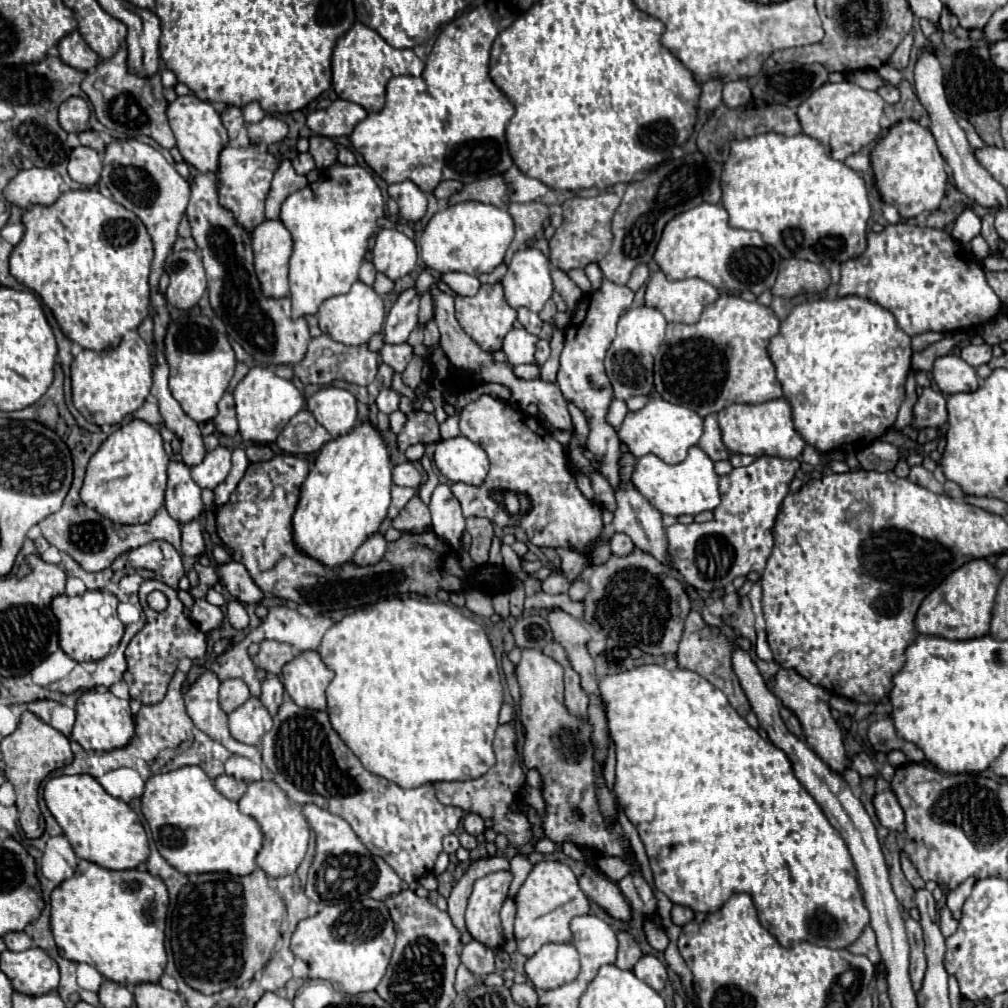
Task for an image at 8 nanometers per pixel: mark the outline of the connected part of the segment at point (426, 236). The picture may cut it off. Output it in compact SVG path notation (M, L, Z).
M460 202L438 210L424 228L420 238L420 258L422 262L440 272L464 272L470 276L480 276L492 272L504 262L508 244L514 238L514 222L506 208L498 208L482 202Z

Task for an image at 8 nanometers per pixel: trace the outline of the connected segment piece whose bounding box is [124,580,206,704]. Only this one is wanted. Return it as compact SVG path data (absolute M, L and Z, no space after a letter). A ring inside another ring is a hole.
M146 580L140 586L140 604L146 614L146 624L126 646L124 656L126 656L128 668L124 672L124 680L130 686L130 700L136 700L140 704L156 704L164 698L166 688L176 672L176 664L180 658L186 656L192 660L200 660L206 656L206 640L204 640L204 632L200 632L200 628L190 618L184 616L184 612L182 612L184 604L180 602L176 590L162 584L160 580ZM152 590L160 590L166 594L170 604L164 612L154 612L148 608L146 596Z

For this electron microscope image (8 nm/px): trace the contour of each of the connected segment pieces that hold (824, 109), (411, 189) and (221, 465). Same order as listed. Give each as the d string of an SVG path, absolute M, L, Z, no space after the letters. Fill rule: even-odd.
M854 82L840 84L822 84L812 92L808 100L798 106L798 120L802 124L802 132L820 144L830 148L830 156L834 160L846 160L850 154L856 154L860 148L868 146L880 134L880 118L884 112L884 100L878 92L864 90Z
M410 180L390 184L388 194L400 206L400 216L408 222L418 222L426 214L426 194Z
M224 446L208 452L200 464L192 468L192 478L200 488L214 490L218 484L226 480L230 472L230 452Z

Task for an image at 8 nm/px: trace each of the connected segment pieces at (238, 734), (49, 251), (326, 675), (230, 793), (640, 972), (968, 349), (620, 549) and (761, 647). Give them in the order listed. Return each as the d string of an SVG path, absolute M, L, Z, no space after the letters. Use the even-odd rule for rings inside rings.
M250 698L246 704L228 714L228 726L230 734L238 742L258 746L262 736L272 728L272 716L266 712L258 698Z
M84 188L84 190L68 190L68 192L62 192L60 198L50 204L50 206L34 206L34 208L28 208L24 214L22 214L22 224L24 224L24 236L22 240L14 246L12 254L10 254L10 274L20 282L24 284L26 288L34 290L42 302L52 310L54 318L58 320L64 336L72 342L78 342L82 348L90 348L90 350L110 350L110 348L116 348L118 346L118 336L122 336L126 330L136 330L140 326L140 322L148 316L150 312L150 286L148 286L148 276L150 276L150 260L154 258L154 250L152 250L152 240L146 232L146 226L138 220L138 216L134 216L134 212L122 208L122 204L114 202L112 198L106 198L102 196L98 190L90 190L90 188Z
M302 652L282 668L282 684L288 696L310 710L326 710L326 688L334 672L330 672L318 652Z
M218 776L216 780L214 780L214 784L216 784L216 788L218 788L218 792L222 792L226 798L230 798L230 800L240 800L242 796L244 796L244 792L246 792L246 782L242 782L242 780L236 780L236 778L232 778L232 776Z
M642 956L638 960L638 964L634 966L634 974L642 982L646 982L650 988L654 988L656 992L662 992L666 980L668 980L666 968L664 968L664 964L656 956Z
M968 344L962 348L960 356L970 364L970 366L980 366L980 364L988 364L990 358L992 358L992 346L988 344L982 344L982 346L974 346L974 344Z
M616 532L612 538L610 538L610 546L612 546L612 554L616 556L626 556L634 550L634 544L630 540L628 534L622 534L622 532Z
M764 631L757 632L757 639L754 644L755 652L758 658L764 661L772 661L773 653L767 641L767 635Z

